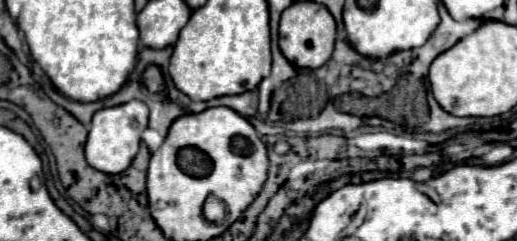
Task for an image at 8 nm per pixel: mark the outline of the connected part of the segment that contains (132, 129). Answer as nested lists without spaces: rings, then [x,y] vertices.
[[[129,101],[129,103],[121,103],[115,107],[107,107],[107,109],[99,109],[93,115],[91,121],[91,129],[87,135],[87,143],[85,143],[85,159],[87,163],[103,173],[121,173],[121,169],[129,167],[129,161],[133,161],[133,157],[137,155],[139,149],[139,135],[141,131],[147,127],[147,117],[149,117],[149,109],[143,101]]]

